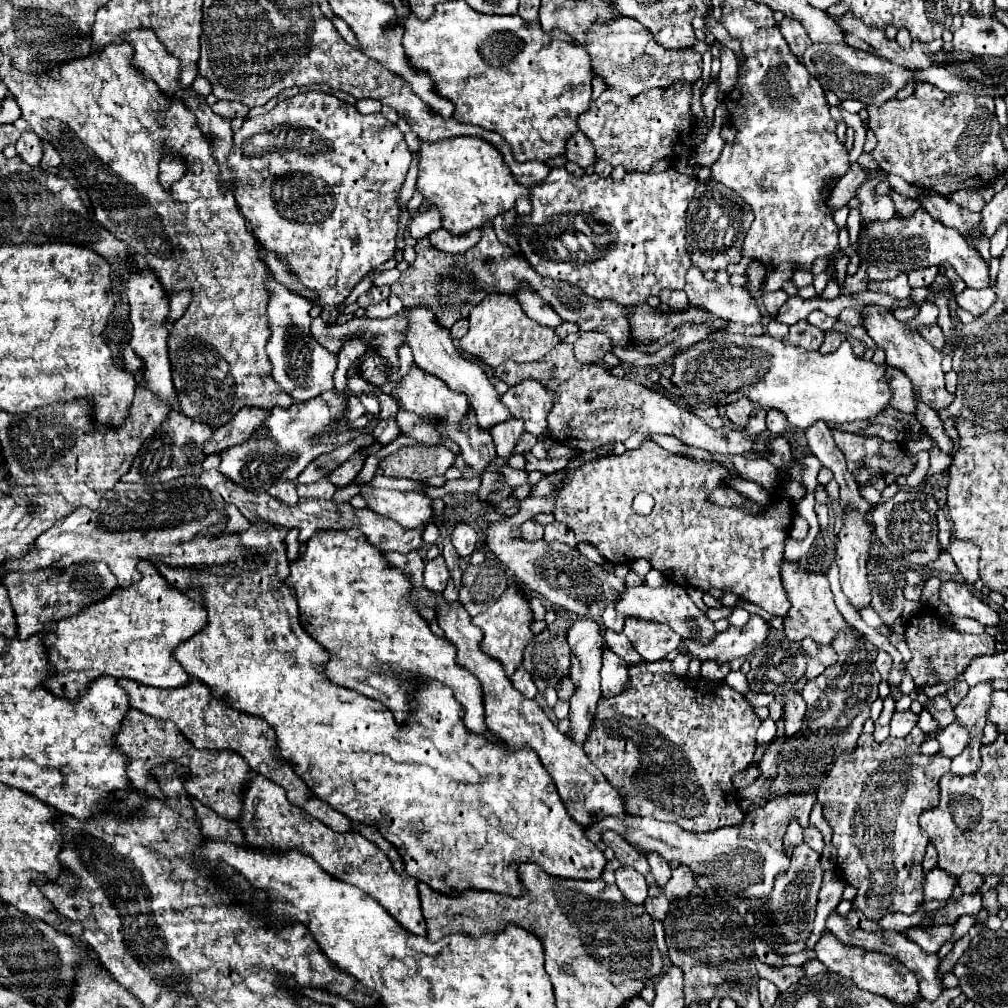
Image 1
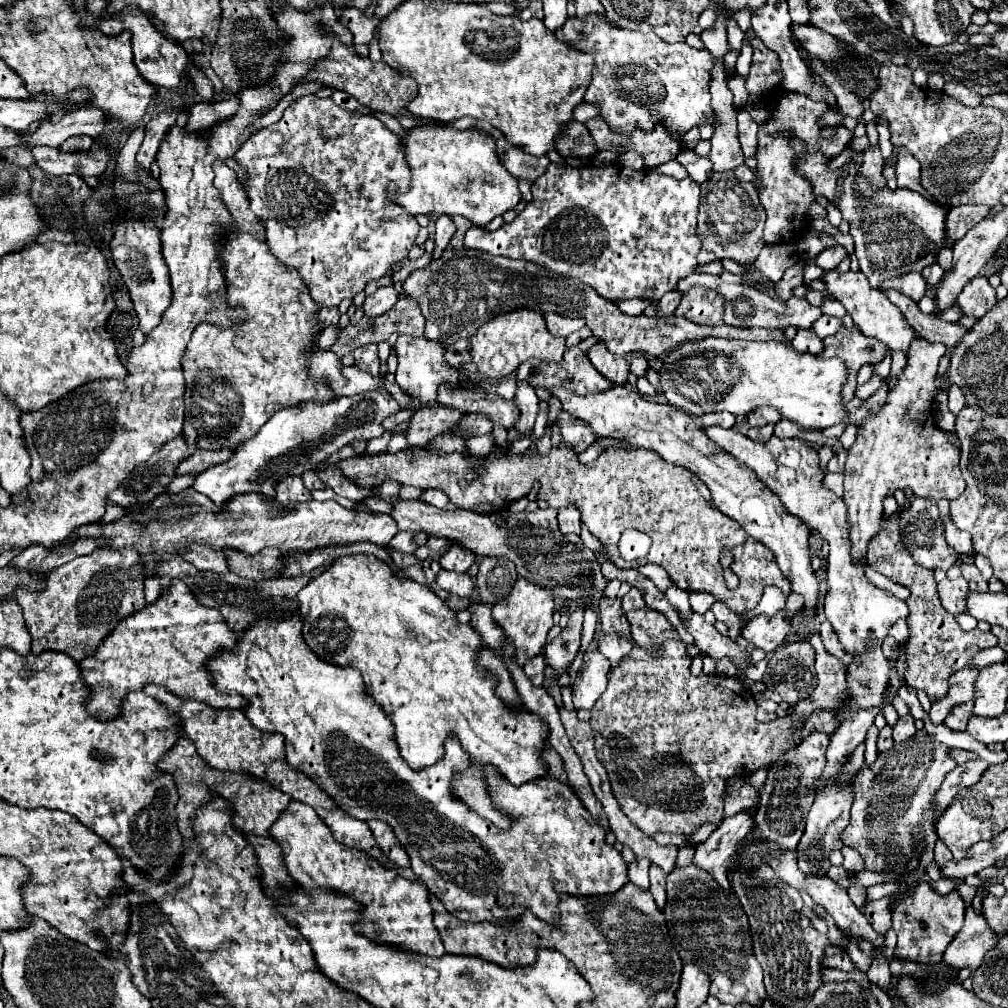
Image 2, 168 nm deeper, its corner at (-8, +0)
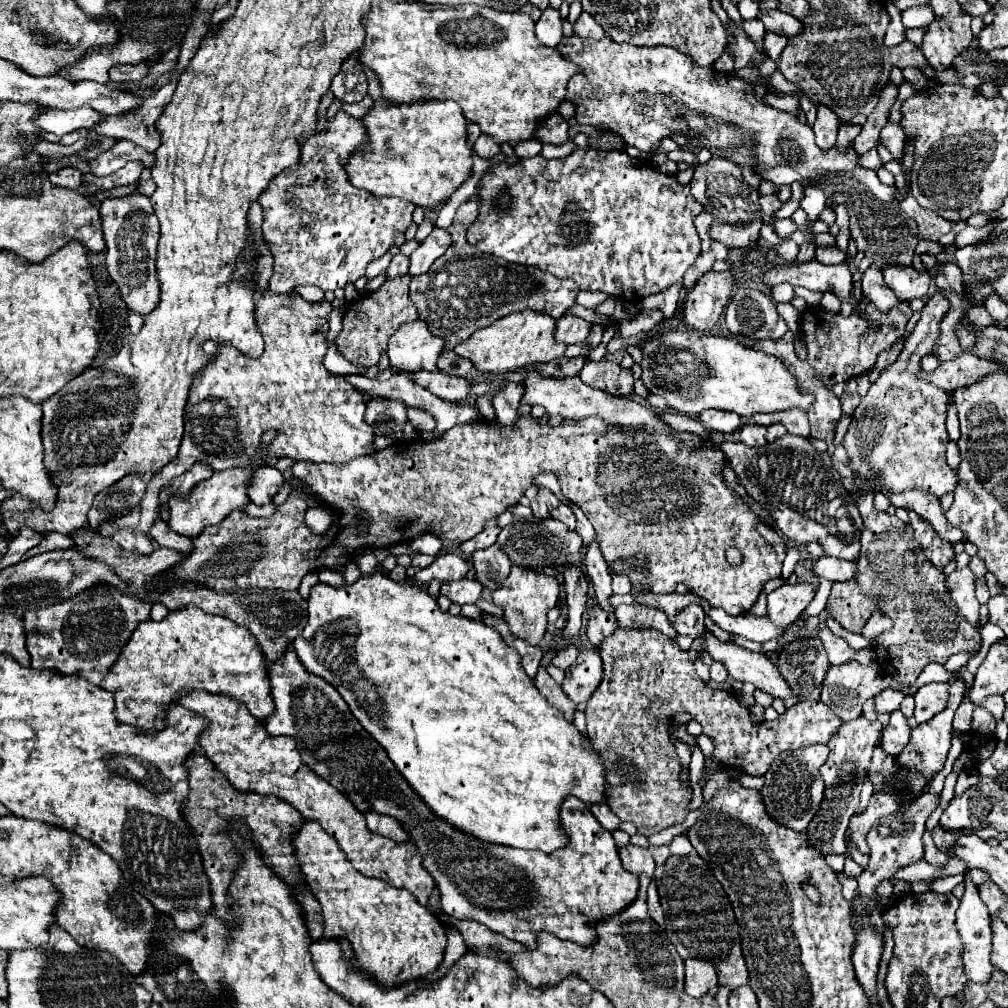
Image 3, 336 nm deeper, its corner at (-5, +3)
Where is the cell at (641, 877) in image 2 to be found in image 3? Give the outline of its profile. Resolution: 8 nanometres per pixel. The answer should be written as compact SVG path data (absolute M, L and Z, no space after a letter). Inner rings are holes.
M628 844L624 848L620 848L620 860L624 870L632 872L634 876L654 876L654 858L650 856L650 852L646 848L638 848L634 844Z

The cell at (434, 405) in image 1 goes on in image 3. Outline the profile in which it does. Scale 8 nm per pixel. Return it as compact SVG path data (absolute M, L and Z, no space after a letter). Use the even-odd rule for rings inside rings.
M422 320L402 324L388 340L390 366L406 376L430 370L438 372L438 358L444 350L444 342L432 336Z

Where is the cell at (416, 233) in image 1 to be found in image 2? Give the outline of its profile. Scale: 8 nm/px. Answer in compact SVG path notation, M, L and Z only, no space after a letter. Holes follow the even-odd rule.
M441 215L437 221L435 221L435 249L433 249L433 259L439 259L441 253L445 251L445 247L449 245L451 237L455 235L455 225L449 217Z

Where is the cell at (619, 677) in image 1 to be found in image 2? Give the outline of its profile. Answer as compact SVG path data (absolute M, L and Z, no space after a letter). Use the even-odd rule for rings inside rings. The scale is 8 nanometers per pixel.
M621 633L599 635L599 639L597 639L597 649L601 655L605 655L609 659L611 667L617 667L619 661L631 651L631 647L633 647L631 639Z

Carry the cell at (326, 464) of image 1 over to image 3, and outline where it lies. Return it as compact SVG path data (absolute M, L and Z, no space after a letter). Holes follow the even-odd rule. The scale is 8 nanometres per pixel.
M408 408L408 420L418 432L432 432L436 428L436 420L430 412L420 408Z

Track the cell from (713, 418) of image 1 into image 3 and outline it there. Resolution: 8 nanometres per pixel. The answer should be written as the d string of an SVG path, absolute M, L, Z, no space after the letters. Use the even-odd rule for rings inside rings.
M706 410L700 416L700 422L716 432L734 432L740 426L740 416L734 412L722 412L722 410Z

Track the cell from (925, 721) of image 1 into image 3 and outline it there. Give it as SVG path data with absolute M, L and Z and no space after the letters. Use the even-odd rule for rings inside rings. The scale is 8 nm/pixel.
M930 682L924 684L916 692L916 708L914 708L914 718L916 722L926 722L940 714L948 706L950 698L950 684L946 682Z

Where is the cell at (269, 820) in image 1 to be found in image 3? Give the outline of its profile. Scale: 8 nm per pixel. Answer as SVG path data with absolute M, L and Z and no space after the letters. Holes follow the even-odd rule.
M302 820L300 826L292 838L294 856L322 906L326 938L348 938L356 954L356 968L374 976L384 988L438 970L446 948L442 922L420 906L408 890L356 872L336 840L316 820Z

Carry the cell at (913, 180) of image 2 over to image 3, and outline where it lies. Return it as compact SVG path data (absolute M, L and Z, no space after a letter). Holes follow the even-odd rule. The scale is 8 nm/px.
M886 124L886 126L882 128L880 140L882 140L884 146L892 152L894 160L902 160L904 150L906 150L906 136L904 136L900 124Z

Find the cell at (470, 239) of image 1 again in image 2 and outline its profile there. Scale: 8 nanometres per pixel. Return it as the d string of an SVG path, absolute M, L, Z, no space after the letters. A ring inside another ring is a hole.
M549 163L547 171L533 181L531 193L533 203L527 203L515 221L503 223L497 231L471 227L465 235L465 247L487 251L491 255L533 261L557 275L581 279L609 301L637 297L659 301L667 291L675 291L679 279L687 277L697 267L695 255L701 249L701 241L695 233L699 185L691 177L679 181L647 167L635 171L621 163L603 167L591 163L583 167Z

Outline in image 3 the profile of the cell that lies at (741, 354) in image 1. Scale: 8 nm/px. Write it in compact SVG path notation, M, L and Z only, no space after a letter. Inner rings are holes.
M668 330L642 348L642 382L644 386L668 400L670 408L680 414L698 416L702 410L730 410L750 418L756 412L776 410L810 410L816 402L812 392L798 390L798 378L782 364L780 358L762 350L746 348L726 336L686 336L686 330Z

